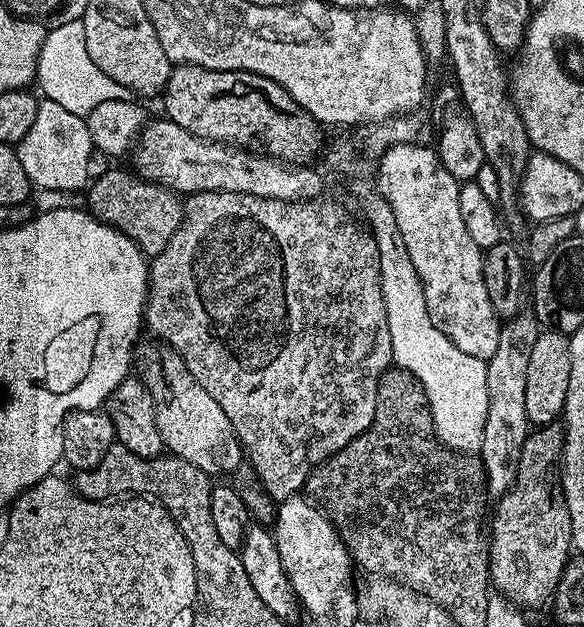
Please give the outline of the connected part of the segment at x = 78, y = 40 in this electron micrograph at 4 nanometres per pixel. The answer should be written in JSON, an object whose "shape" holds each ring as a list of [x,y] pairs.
{"shape":[[[83,20],[74,23],[62,23],[45,32],[42,51],[38,55],[36,81],[38,86],[40,85],[41,90],[39,89],[39,92],[41,94],[44,92],[43,96],[47,100],[58,103],[61,107],[66,107],[66,111],[81,115],[87,115],[90,111],[94,111],[94,107],[98,107],[100,103],[131,101],[134,97],[131,89],[122,87],[122,83],[110,79],[110,75],[106,75],[106,71],[102,71],[98,67],[98,63],[94,63],[94,59],[90,59],[90,51],[86,51],[86,31],[84,30]]]}

